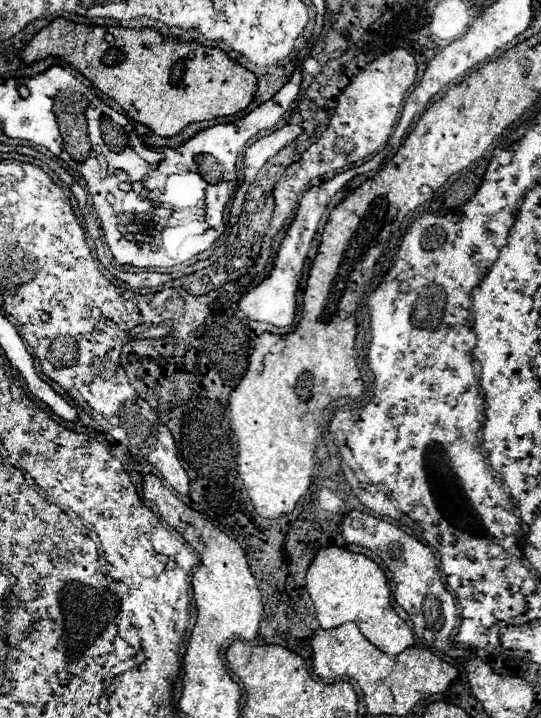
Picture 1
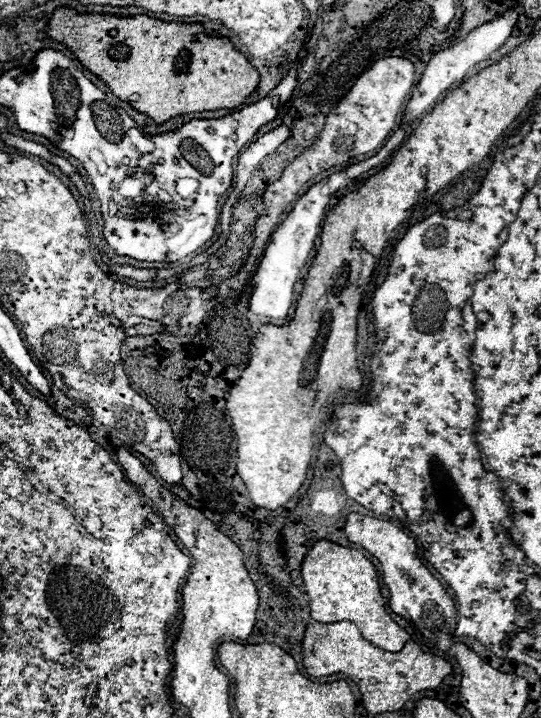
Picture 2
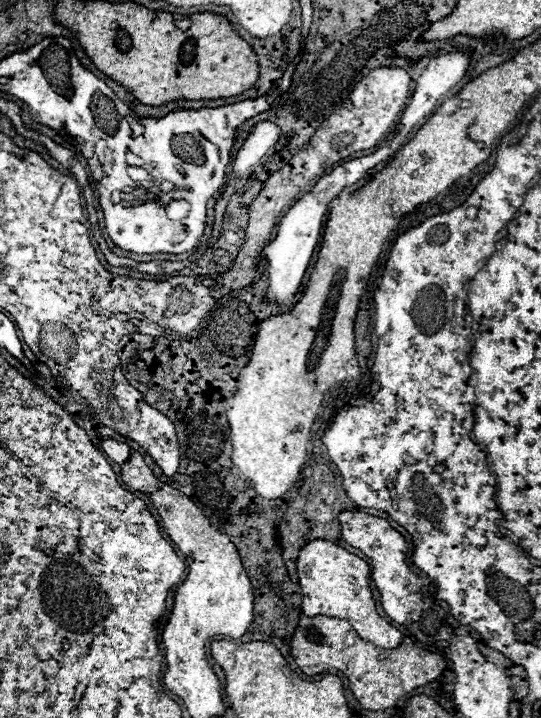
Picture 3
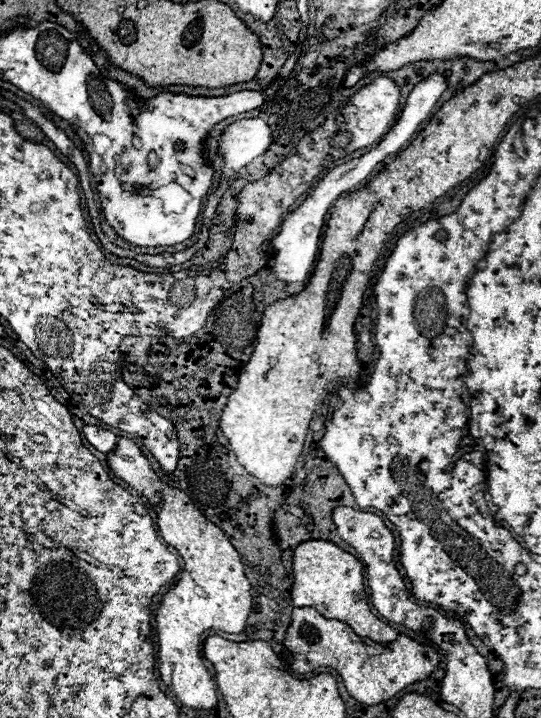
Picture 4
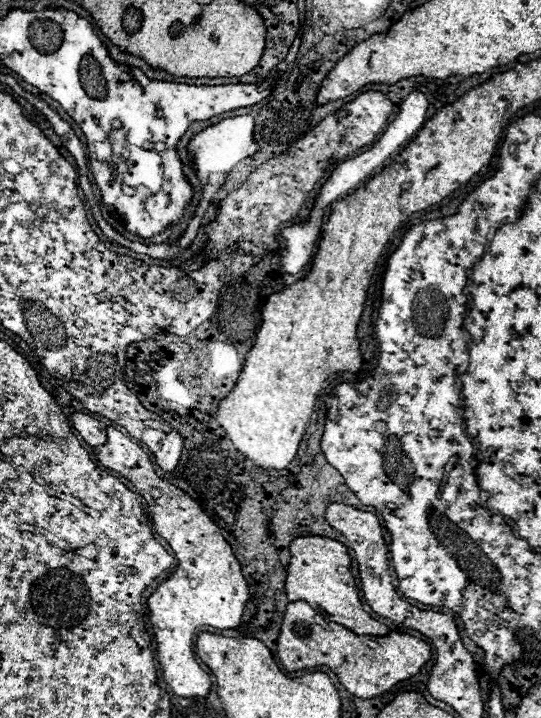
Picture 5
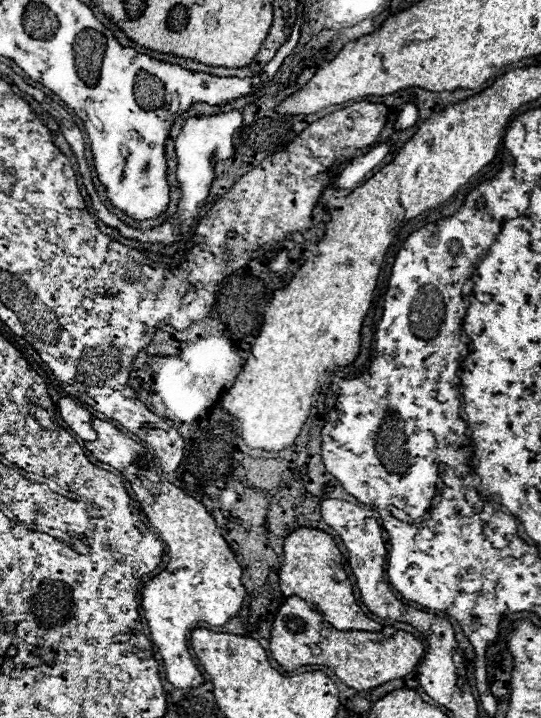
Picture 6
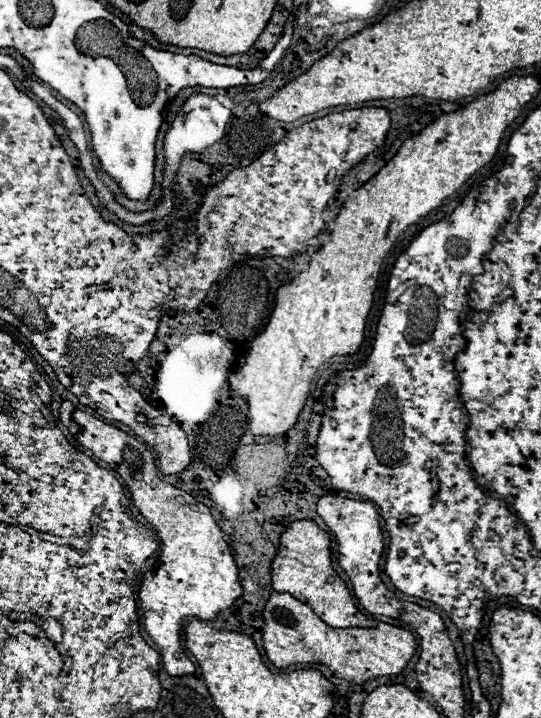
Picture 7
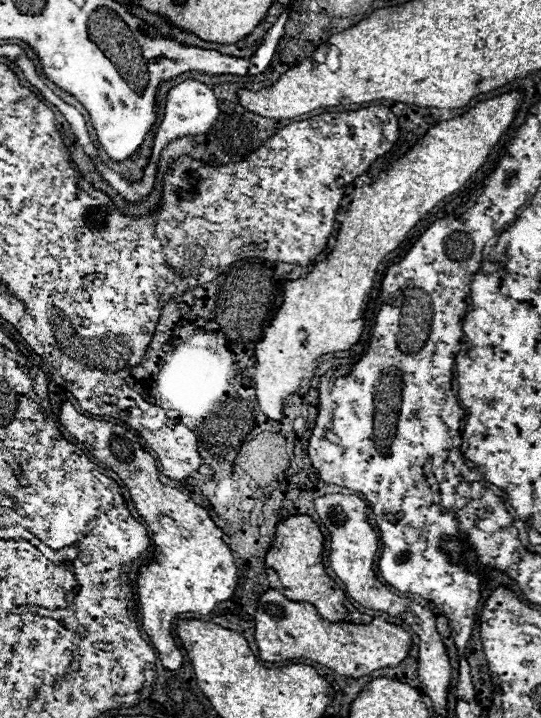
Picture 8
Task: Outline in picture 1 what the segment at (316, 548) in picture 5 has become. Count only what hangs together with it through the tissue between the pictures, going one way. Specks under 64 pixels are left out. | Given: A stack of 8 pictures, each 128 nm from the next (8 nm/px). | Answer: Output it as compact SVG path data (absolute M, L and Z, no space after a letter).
M336 546L320 550L306 572L306 588L322 628L330 630L346 622L356 622L366 640L390 656L414 646L414 634L410 626L390 606L392 592L386 574L368 556L354 554Z

